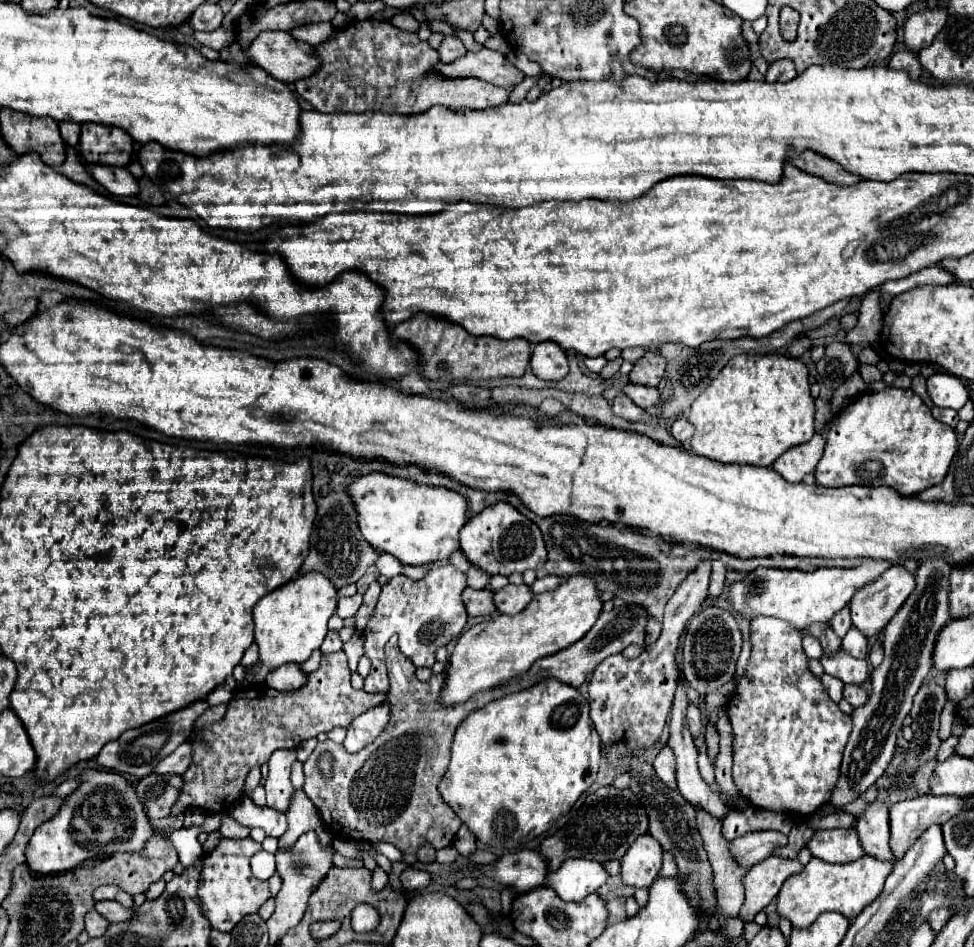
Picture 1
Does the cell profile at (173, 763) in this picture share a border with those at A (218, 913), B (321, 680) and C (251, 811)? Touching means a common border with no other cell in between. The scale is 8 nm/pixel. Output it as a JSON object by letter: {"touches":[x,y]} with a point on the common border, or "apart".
{"A":"apart","B":{"touches":[190,758]},"C":"apart"}

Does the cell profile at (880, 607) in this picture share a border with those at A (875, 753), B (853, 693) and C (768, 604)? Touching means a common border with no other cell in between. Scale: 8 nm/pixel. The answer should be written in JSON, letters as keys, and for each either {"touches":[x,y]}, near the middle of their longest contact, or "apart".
{"A":{"touches":[903,602]},"B":"apart","C":{"touches":[869,584]}}

